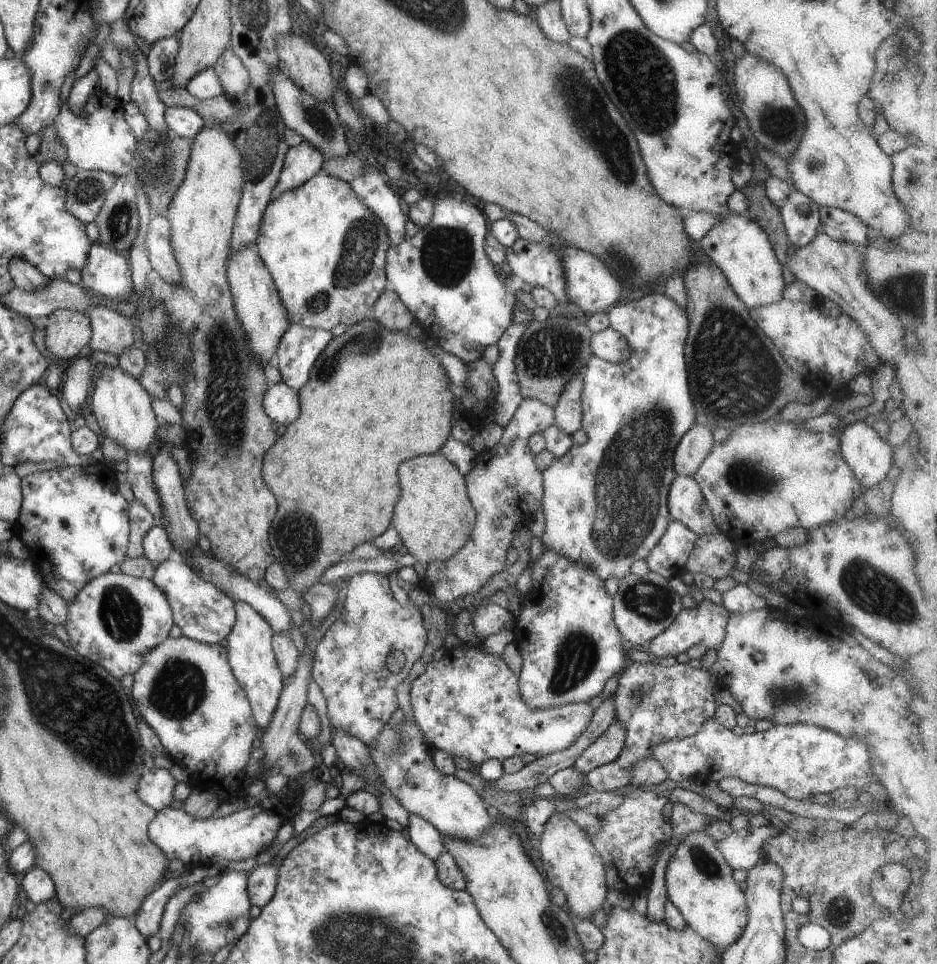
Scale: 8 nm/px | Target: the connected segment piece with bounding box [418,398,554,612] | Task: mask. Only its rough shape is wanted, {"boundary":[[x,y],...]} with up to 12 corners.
{"boundary":[[523,399],[464,475],[476,513],[418,583],[454,611],[508,567],[521,518],[541,507],[527,442],[553,407]]}

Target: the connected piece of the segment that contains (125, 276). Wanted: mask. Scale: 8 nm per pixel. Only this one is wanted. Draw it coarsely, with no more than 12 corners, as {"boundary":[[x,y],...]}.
{"boundary":[[94,241],[80,269],[93,294],[127,303],[129,260]]}

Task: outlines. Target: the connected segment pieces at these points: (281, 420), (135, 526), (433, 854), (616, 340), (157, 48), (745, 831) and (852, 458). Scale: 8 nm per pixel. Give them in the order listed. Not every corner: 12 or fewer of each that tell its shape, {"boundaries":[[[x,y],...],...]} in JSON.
{"boundaries":[[[282,381],[268,386],[262,406],[275,426],[300,414],[298,392]],[[135,498],[129,502],[125,558],[143,555],[142,539],[155,518]],[[411,813],[407,839],[430,860],[444,850],[442,835]],[[610,327],[592,334],[592,356],[619,363],[626,341]],[[179,33],[149,45],[146,64],[155,83],[171,77]],[[770,824],[732,831],[715,847],[729,869],[749,871],[762,845],[778,833]],[[863,420],[845,425],[840,454],[863,489],[892,468],[893,448]]]}

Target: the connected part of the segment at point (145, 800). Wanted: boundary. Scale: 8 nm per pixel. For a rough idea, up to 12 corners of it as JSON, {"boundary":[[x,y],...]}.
{"boundary":[[166,770],[138,779],[139,801],[157,812],[169,806],[175,787]]}

